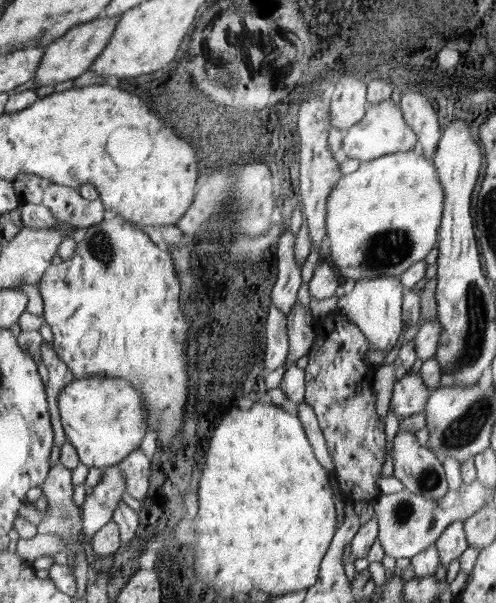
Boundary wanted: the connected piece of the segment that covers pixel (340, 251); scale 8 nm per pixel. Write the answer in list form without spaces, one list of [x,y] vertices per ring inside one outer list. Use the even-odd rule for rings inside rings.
[[[421,146],[363,161],[355,172],[344,174],[330,193],[326,207],[330,258],[340,280],[351,284],[364,279],[400,277],[415,262],[424,261],[440,239],[439,228],[445,208],[444,189],[436,165],[424,156]]]

